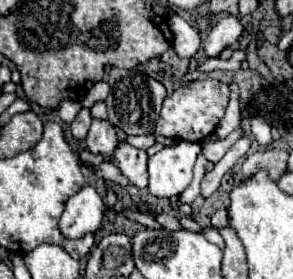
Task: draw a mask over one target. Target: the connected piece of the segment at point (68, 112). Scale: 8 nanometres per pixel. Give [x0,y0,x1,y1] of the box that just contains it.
[58,101,80,123]

